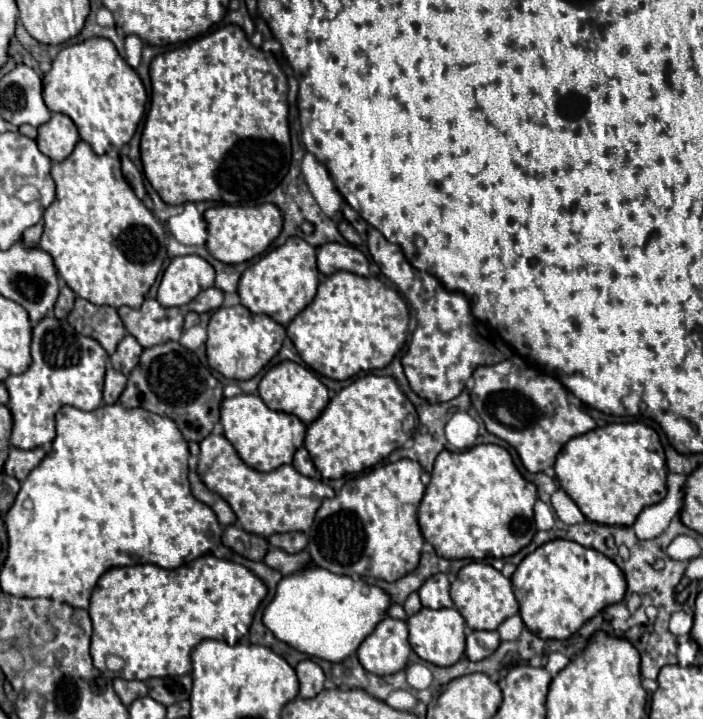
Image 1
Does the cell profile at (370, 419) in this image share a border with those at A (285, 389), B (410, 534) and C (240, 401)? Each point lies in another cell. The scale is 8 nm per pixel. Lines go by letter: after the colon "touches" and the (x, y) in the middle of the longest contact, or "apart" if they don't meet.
A: touches (321, 412)
B: touches (365, 470)
C: touches (305, 435)

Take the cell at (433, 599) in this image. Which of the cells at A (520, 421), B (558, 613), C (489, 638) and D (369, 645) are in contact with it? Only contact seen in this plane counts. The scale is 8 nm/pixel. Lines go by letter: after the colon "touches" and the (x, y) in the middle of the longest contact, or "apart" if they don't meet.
A: apart
B: apart
C: apart
D: apart

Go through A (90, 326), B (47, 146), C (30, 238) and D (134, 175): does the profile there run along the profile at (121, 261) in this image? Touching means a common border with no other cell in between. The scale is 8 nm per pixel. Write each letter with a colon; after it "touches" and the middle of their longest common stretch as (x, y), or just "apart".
A: touches (95, 304)
B: touches (69, 154)
C: touches (41, 233)
D: touches (128, 183)

